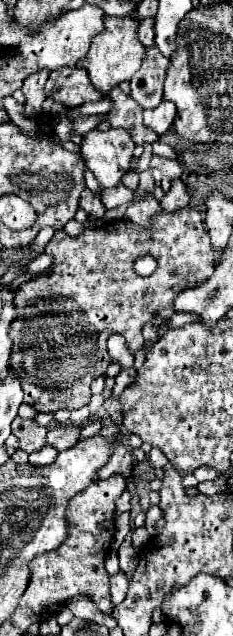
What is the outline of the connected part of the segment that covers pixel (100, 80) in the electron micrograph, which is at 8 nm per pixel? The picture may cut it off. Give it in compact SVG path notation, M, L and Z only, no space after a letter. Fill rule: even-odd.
M105 16L105 32L97 36L97 40L91 42L91 48L87 56L81 60L81 66L89 72L91 84L103 94L109 96L109 92L119 86L121 82L129 82L133 74L139 70L143 58L145 58L145 46L137 38L137 26L139 22L133 18L117 18L117 16Z

